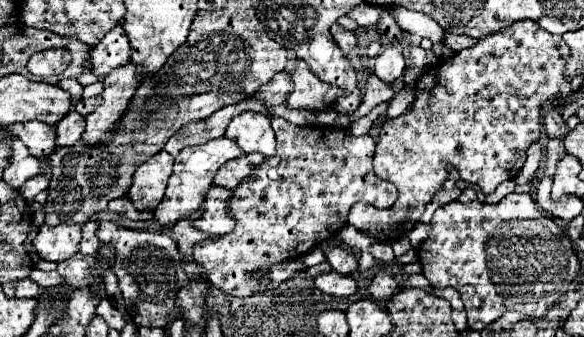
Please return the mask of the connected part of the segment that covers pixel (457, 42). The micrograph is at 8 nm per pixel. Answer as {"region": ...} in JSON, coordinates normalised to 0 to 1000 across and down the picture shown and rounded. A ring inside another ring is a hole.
{"region":[[[764,98],[764,134],[777,151],[791,151],[791,145],[801,145],[801,139],[812,139],[815,134],[815,116],[805,116],[805,110],[795,110],[795,104],[777,104],[777,98]]]}

